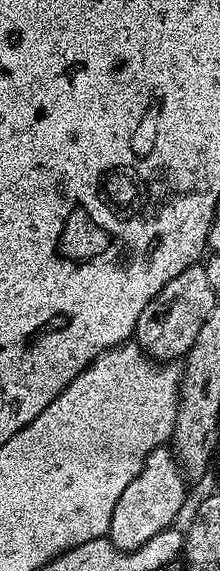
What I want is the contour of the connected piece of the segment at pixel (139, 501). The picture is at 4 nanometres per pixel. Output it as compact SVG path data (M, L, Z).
M161 446L153 450L146 458L142 470L138 470L138 478L134 478L134 482L122 490L114 506L114 514L110 517L107 539L118 546L118 550L129 552L142 546L149 538L154 538L154 534L162 534L162 530L173 527L184 508L183 479L185 477L171 447Z

